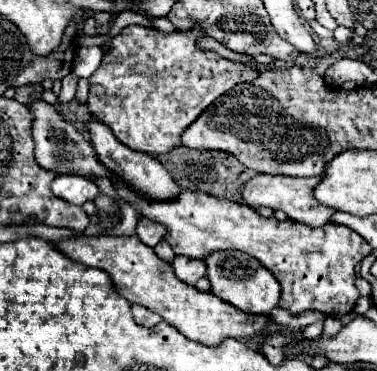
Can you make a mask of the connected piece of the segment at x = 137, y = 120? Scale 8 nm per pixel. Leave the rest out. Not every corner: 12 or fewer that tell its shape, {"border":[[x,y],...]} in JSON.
{"border":[[126,26],[90,78],[90,116],[150,156],[250,66],[198,28]]}

